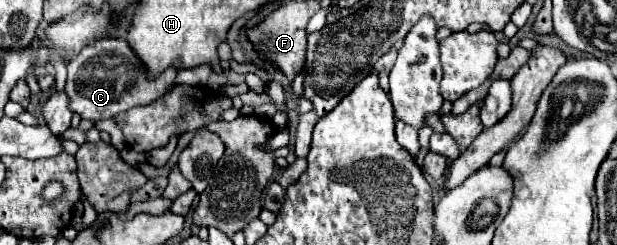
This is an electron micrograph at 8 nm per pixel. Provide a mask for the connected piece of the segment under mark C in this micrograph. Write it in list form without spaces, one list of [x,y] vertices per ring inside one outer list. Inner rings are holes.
[[[97,39],[73,57],[67,65],[67,85],[71,111],[77,111],[83,119],[99,121],[127,111],[137,105],[147,105],[159,99],[175,83],[175,67],[165,69],[157,79],[147,79],[147,67],[133,53],[125,39]]]

